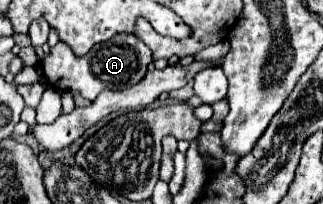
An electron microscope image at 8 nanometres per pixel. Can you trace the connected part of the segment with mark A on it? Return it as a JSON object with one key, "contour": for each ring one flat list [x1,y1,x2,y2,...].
{"contour":[[116,34,116,38,96,44,84,58,76,58,68,46,58,42,48,56,40,60,40,68,48,80,50,86,58,90,76,90,82,98,94,100,102,90,120,90,132,84,138,84,148,70,148,64,152,62,150,48,132,34]]}

